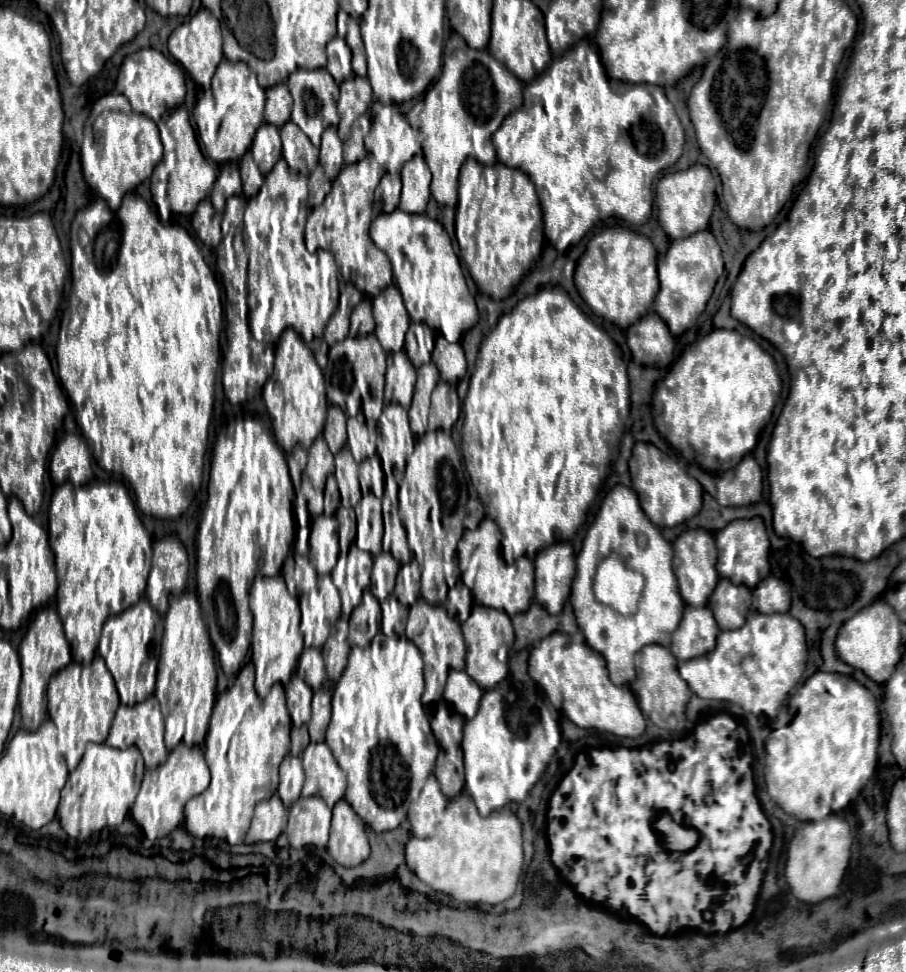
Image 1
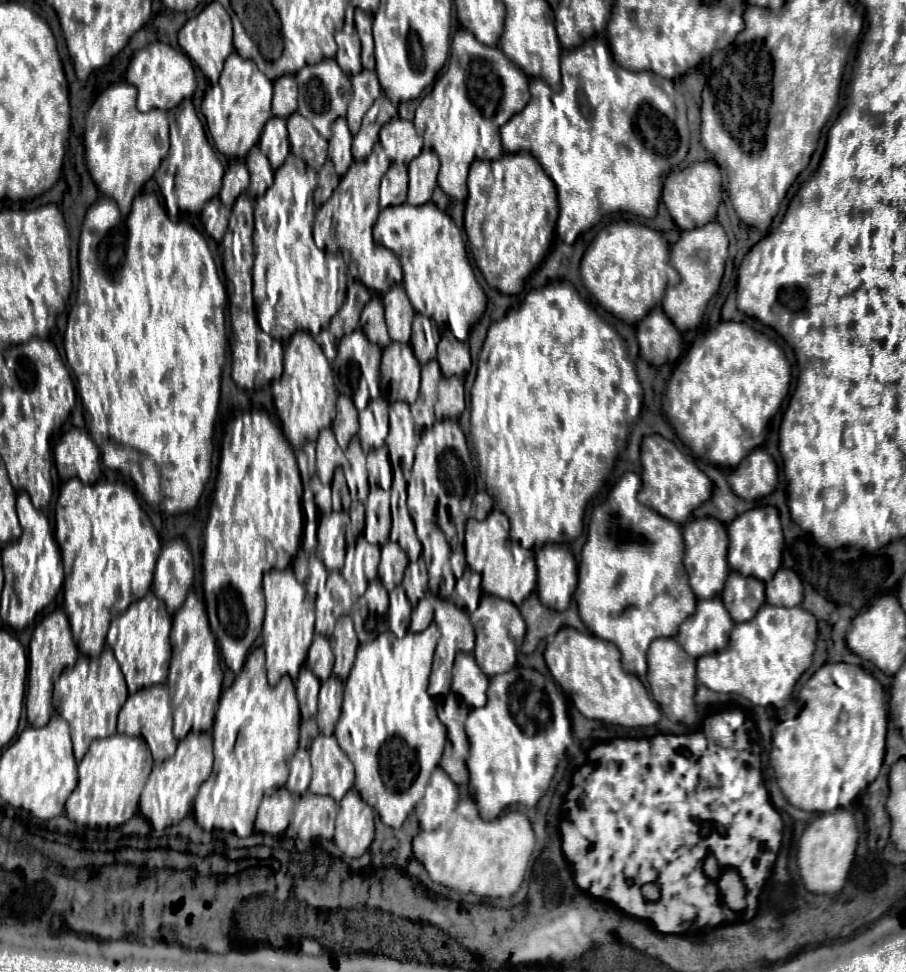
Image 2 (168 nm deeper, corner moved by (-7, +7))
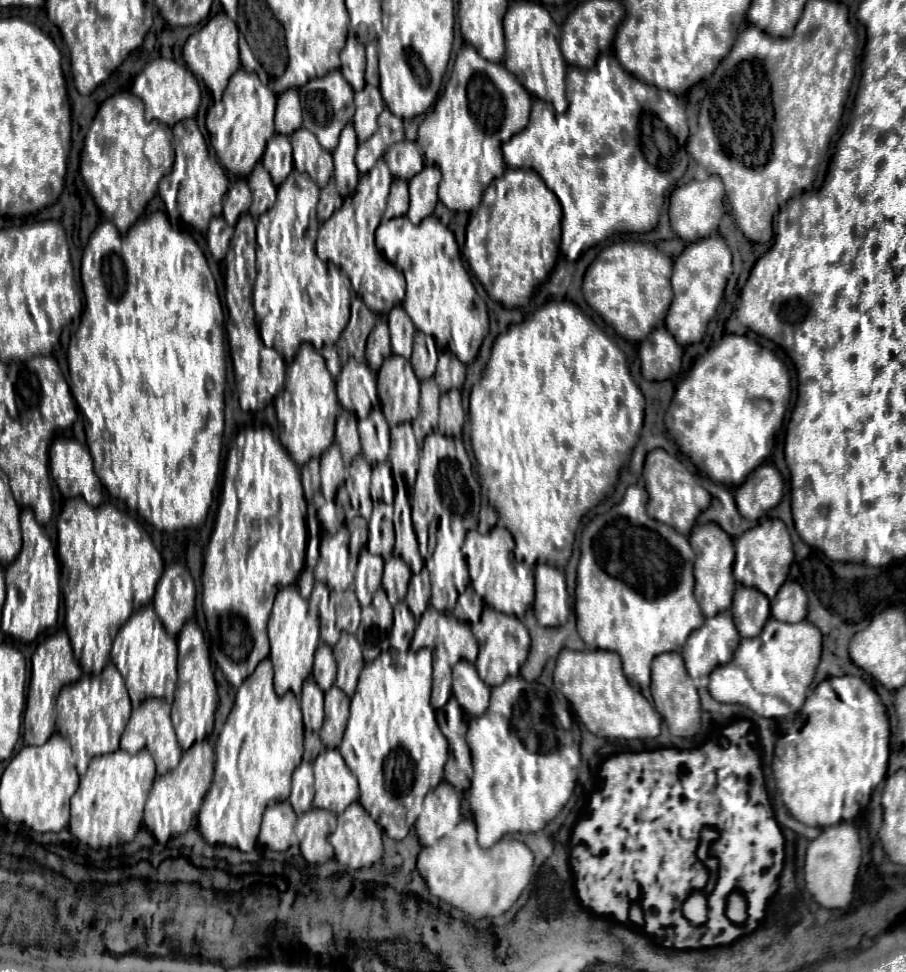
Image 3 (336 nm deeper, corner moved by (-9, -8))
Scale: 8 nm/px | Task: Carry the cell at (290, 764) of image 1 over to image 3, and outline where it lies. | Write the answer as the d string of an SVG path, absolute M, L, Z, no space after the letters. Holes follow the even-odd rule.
M301 762L293 772L293 790L289 796L289 802L297 812L297 816L313 808L313 794L315 794L313 768L309 762Z

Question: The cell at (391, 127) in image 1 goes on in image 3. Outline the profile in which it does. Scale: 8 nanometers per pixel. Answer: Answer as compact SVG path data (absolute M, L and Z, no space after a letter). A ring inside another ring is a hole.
M403 140L399 144L393 144L385 152L385 162L391 168L391 174L401 180L411 180L411 176L419 174L423 168L423 154L415 142Z

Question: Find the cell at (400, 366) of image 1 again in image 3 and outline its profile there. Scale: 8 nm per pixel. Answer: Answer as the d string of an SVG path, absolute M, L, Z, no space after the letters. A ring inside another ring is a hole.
M389 356L377 372L377 396L390 427L415 419L420 411L420 382L409 360Z

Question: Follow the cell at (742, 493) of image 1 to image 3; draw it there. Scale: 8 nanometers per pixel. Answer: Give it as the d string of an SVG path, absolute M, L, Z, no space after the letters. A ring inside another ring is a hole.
M759 466L743 486L735 490L735 502L747 520L761 518L763 512L775 508L783 498L783 478L781 472L771 466Z

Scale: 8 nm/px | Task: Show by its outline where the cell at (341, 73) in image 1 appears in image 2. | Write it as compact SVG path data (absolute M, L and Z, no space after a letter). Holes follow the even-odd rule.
M345 23L345 27L335 35L335 41L339 47L335 61L341 65L341 69L347 75L357 75L363 67L361 67L361 59L359 59L361 43L359 43L359 35L357 35L355 25Z

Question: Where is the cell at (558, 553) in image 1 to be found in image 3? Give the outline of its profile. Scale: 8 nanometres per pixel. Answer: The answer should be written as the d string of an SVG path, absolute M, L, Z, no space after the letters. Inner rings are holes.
M549 564L535 568L535 618L541 626L563 626L569 616L569 596L565 576Z

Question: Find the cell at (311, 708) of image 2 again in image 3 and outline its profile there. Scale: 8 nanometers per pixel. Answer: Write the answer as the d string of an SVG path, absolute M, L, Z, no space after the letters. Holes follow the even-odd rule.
M307 678L303 684L303 696L301 696L301 710L303 710L303 722L307 730L321 730L323 726L323 690L315 684L313 678Z

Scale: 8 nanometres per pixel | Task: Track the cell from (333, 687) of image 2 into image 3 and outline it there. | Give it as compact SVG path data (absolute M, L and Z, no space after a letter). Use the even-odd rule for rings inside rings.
M337 686L325 692L325 722L319 732L327 748L337 748L343 740L345 724L349 718L349 698Z

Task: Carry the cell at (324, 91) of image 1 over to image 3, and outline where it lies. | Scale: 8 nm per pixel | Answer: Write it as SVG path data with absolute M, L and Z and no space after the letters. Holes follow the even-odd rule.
M333 70L323 78L309 80L303 88L299 88L299 94L301 94L301 108L303 108L303 128L313 132L325 150L333 152L339 140L339 132L347 122L351 122L351 116L355 114L353 88L347 84L347 80L343 80L343 74L339 70Z

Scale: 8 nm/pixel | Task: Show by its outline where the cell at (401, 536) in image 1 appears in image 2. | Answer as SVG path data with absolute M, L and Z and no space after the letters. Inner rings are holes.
M403 497L399 499L399 519L401 519L401 523L399 523L399 545L401 545L401 549L405 549L405 553L411 561L417 561L421 555L421 543L415 535L415 525L407 513Z

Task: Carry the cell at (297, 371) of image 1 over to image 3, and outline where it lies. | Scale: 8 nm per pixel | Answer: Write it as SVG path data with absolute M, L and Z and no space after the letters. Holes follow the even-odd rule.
M311 344L301 346L295 362L287 368L286 377L284 389L274 401L277 419L284 427L280 442L291 458L303 466L311 458L319 458L331 446L341 404L335 394L335 380L331 378L323 356Z

